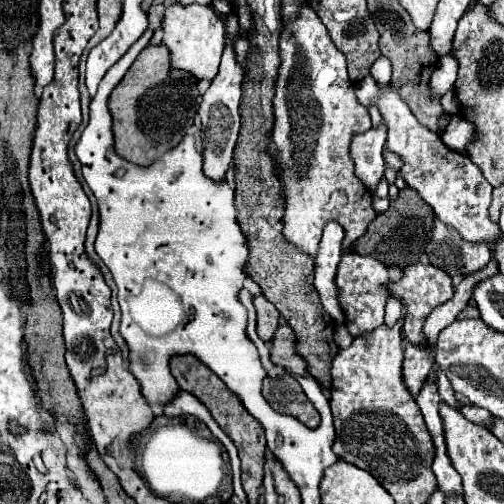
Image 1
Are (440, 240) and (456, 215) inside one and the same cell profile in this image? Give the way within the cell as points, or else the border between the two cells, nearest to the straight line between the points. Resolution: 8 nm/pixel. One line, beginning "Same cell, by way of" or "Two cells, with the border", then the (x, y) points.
Two cells, with the border (436, 216), (448, 226), (455, 227), (464, 240), (472, 241), (473, 243), (487, 242), (489, 249), (492, 250)

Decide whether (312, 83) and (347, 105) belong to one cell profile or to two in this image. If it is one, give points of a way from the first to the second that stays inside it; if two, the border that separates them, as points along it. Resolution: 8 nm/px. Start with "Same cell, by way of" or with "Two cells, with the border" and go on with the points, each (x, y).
Same cell, by way of (331, 94)

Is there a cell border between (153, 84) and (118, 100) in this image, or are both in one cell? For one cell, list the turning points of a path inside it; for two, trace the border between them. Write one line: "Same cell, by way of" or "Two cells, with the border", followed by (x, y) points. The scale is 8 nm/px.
Same cell, by way of (136, 89)

